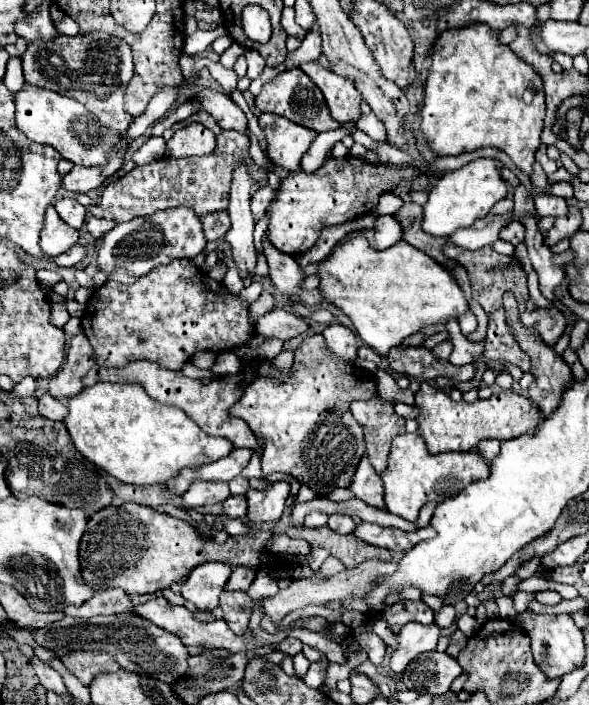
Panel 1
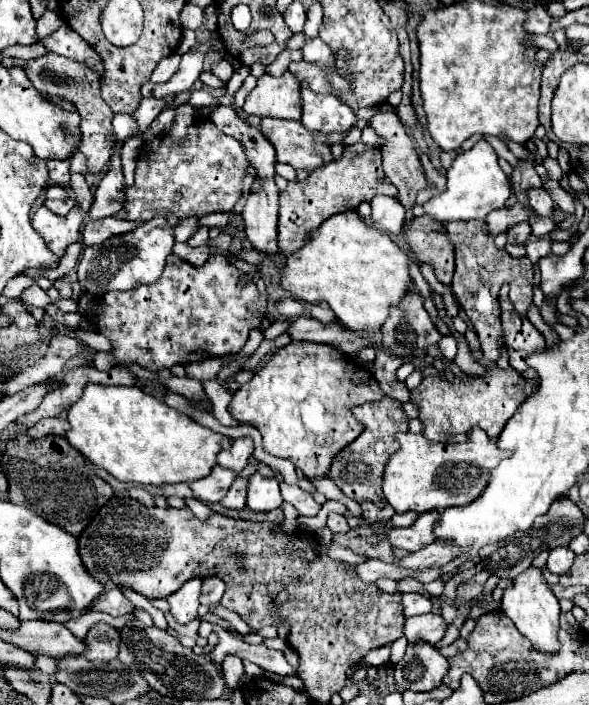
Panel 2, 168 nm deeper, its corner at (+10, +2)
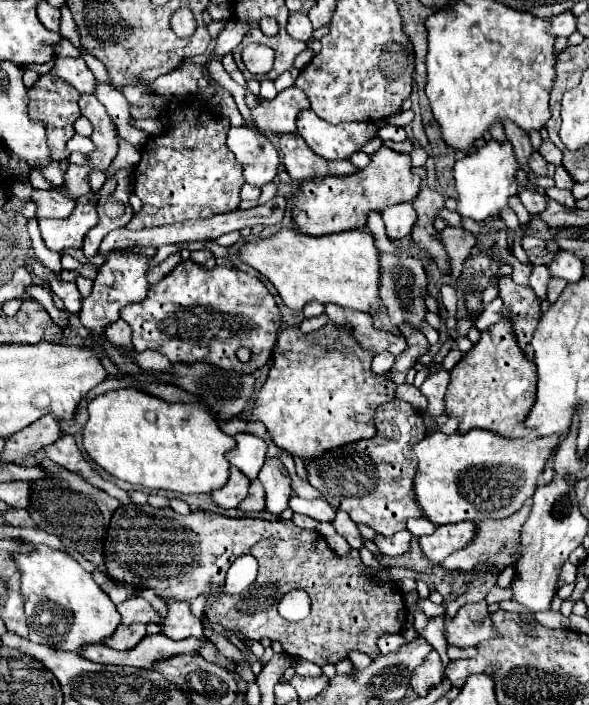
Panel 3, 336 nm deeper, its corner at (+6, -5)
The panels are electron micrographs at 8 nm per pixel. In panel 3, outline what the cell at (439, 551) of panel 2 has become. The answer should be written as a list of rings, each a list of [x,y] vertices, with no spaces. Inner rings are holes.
[[[530,502],[508,518],[476,522],[476,534],[472,538],[472,544],[460,548],[460,552],[452,552],[452,556],[448,556],[444,562],[440,562],[440,566],[444,570],[472,570],[478,562],[492,562],[498,566],[516,564],[516,560],[520,558],[520,530],[522,530],[522,524],[526,522],[528,514],[530,514]]]

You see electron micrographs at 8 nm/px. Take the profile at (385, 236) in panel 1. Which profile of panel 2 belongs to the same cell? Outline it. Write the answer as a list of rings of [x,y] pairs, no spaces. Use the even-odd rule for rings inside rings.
[[[376,195],[372,201],[372,215],[370,221],[390,233],[390,235],[398,235],[402,231],[402,223],[404,223],[404,207],[400,205],[398,199],[394,197],[386,197],[386,195]]]

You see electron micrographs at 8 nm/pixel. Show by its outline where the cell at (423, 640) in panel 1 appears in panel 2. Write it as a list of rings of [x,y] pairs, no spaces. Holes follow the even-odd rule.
[[[424,613],[418,617],[406,619],[404,631],[406,631],[408,641],[414,641],[416,637],[420,637],[426,643],[434,645],[444,637],[446,627],[448,627],[448,623],[444,621],[444,617],[440,613]]]

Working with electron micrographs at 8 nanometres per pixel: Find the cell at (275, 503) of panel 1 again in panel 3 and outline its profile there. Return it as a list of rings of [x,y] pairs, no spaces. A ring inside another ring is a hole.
[[[276,458],[266,460],[266,464],[258,474],[258,480],[262,482],[266,492],[266,512],[280,514],[282,510],[286,510],[292,488],[290,488],[290,476],[284,472],[280,460]]]

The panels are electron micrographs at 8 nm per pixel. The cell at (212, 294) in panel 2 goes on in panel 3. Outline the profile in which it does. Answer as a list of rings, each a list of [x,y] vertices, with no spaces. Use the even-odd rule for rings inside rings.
[[[192,260],[180,262],[170,274],[166,274],[158,284],[154,284],[152,290],[148,290],[148,296],[142,302],[124,306],[120,310],[120,318],[128,320],[128,324],[132,326],[132,344],[138,352],[156,350],[164,354],[172,364],[206,362],[230,372],[248,372],[248,374],[252,374],[256,368],[262,368],[268,362],[282,322],[274,296],[268,292],[262,280],[242,270],[226,266],[214,266],[212,270],[208,270]],[[242,346],[252,352],[252,358],[246,364],[238,362],[236,358],[236,350]]]

